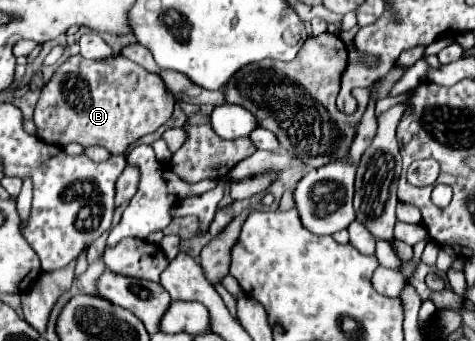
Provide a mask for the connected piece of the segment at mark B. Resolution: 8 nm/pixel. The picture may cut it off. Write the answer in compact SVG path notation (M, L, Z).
M74 55L66 59L44 85L34 109L34 123L46 143L102 145L112 155L118 155L126 153L140 137L164 125L172 109L174 99L166 95L162 79L142 71L136 63L122 59L122 55L118 55L118 59L102 59L102 63L90 63L82 59L82 55Z

